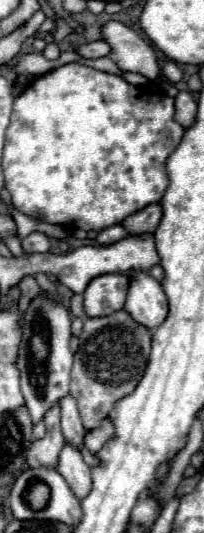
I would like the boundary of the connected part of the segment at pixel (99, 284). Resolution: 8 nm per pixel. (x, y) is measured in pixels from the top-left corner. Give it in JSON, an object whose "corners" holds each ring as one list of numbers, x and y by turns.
{"corners":[[105,274,91,280,83,294,85,314,89,318,99,318,123,310,129,282,131,282,129,274]]}

